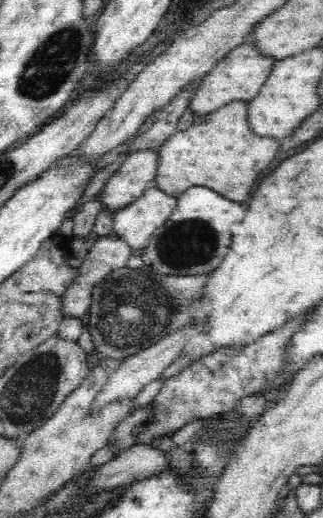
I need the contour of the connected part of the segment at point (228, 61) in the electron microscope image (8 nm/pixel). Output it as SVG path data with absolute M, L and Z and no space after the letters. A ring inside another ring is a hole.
M245 41L229 52L224 59L219 60L216 66L201 79L197 85L197 91L190 96L187 108L191 108L196 118L208 115L207 113L234 101L249 102L257 95L265 79L269 77L275 61L273 57L259 55L254 43Z

